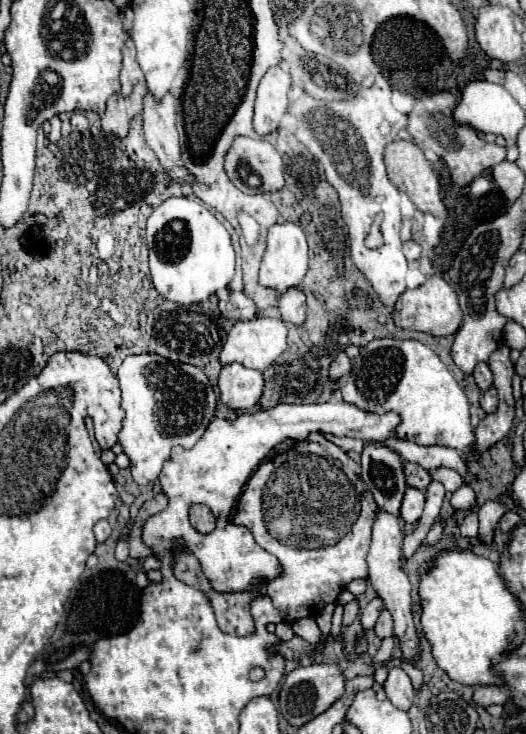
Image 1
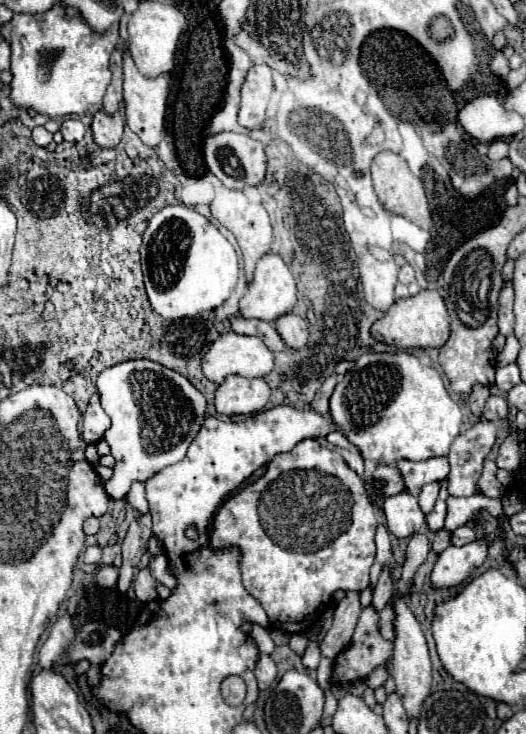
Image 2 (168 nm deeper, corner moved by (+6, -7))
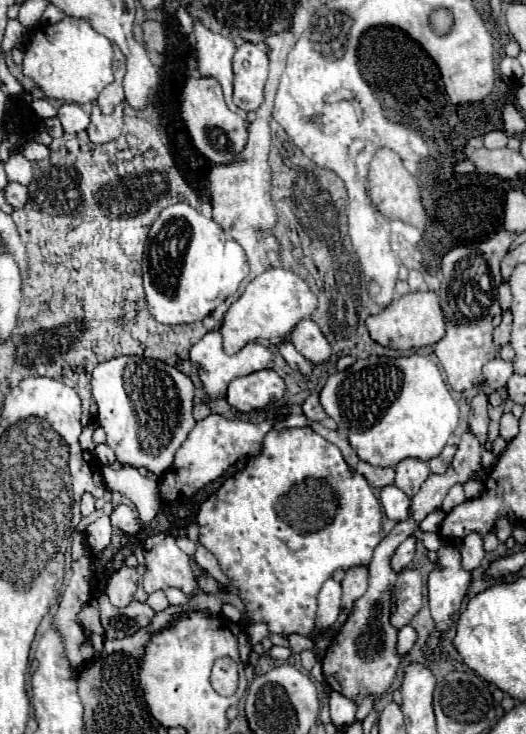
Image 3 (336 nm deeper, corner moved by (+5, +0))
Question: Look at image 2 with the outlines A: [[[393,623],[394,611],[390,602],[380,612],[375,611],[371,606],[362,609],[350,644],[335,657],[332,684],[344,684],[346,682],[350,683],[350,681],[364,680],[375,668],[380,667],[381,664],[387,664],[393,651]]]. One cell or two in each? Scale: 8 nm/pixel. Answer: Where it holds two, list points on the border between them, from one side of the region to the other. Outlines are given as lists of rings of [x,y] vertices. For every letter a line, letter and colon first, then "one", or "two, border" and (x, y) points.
A: two, border (378, 612), (377, 628), (379, 633), (391, 641)

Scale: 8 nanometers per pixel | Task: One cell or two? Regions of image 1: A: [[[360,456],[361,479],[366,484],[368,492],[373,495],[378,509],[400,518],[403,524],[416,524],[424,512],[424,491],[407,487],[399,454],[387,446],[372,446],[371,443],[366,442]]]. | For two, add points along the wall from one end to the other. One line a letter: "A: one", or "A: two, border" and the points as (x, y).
A: two, border (408, 487), (400, 501), (399, 517)

